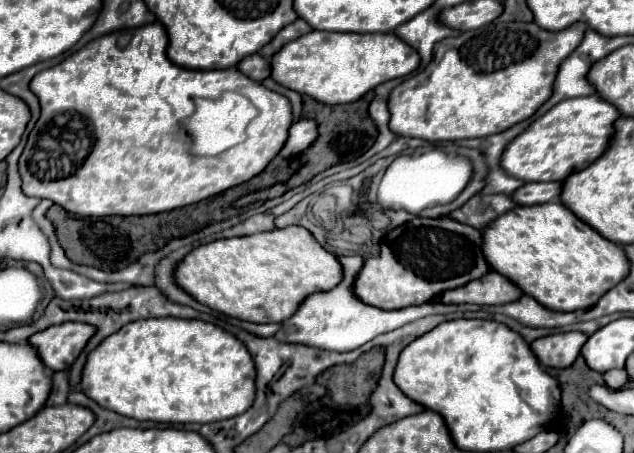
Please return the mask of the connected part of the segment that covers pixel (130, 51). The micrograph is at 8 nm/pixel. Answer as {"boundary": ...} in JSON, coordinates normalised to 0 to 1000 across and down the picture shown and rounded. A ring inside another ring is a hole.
{"boundary":[[[251,49],[241,53],[229,53],[226,62],[210,62],[210,66],[188,66],[169,79],[159,79],[147,93],[140,93],[134,106],[128,106],[125,115],[118,115],[115,124],[109,124],[106,132],[99,132],[96,141],[58,163],[49,181],[49,199],[58,208],[62,225],[65,225],[65,260],[58,265],[52,291],[46,296],[46,313],[36,331],[36,344],[30,353],[30,384],[36,393],[36,424],[43,433],[58,433],[58,437],[77,437],[87,450],[93,450],[96,459],[103,459],[106,468],[115,468],[121,477],[226,477],[226,472],[251,472],[251,468],[267,468],[276,459],[289,459],[308,446],[317,446],[323,437],[333,437],[345,424],[355,424],[368,411],[377,411],[390,397],[396,397],[399,389],[405,389],[409,380],[415,380],[421,371],[421,362],[431,353],[431,344],[440,340],[440,331],[446,327],[453,300],[456,300],[456,278],[462,274],[462,252],[459,252],[459,230],[450,212],[421,199],[418,190],[412,190],[402,177],[393,177],[390,168],[383,168],[374,150],[355,150],[355,155],[298,155],[298,150],[285,150],[279,141],[273,141],[263,128],[263,71],[260,57]],[[355,199],[374,199],[383,212],[390,212],[393,221],[399,221],[399,230],[409,243],[405,265],[399,265],[399,274],[393,274],[393,305],[380,318],[374,318],[371,327],[355,331],[345,344],[333,344],[333,349],[320,349],[320,344],[301,344],[295,336],[292,322],[292,300],[285,291],[282,269],[295,256],[304,252],[304,216],[342,216],[349,203]]]}

